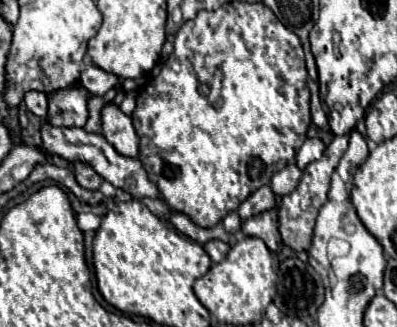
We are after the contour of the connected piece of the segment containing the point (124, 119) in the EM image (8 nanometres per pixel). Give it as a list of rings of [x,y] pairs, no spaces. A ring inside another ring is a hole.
[[[113,102],[105,104],[101,110],[101,134],[107,138],[109,144],[115,146],[115,150],[119,150],[119,154],[137,158],[139,138],[135,134],[133,122]]]

